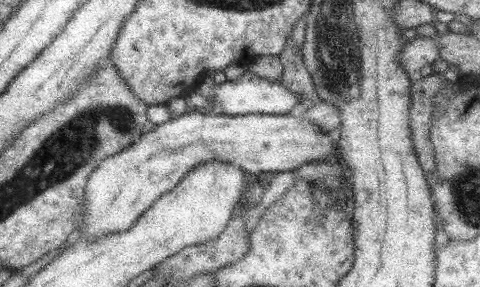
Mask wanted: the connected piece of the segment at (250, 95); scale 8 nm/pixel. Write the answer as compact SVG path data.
M248 69L236 79L225 80L223 83L214 83L212 78L205 75L193 91L208 101L211 112L222 115L270 114L282 115L297 105L297 95L288 91L277 81L270 81L258 77Z

